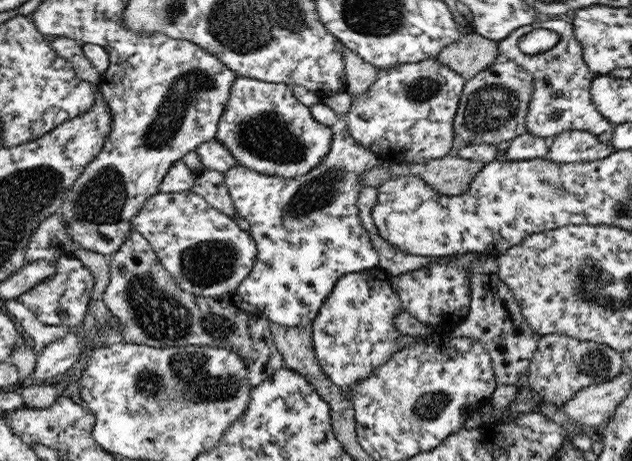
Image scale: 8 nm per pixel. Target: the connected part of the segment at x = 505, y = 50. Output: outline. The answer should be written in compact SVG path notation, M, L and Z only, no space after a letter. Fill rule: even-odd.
M561 18L547 21L537 20L533 24L514 29L509 33L505 39L498 43L498 53L500 59L513 61L523 72L529 73L532 78L534 90L525 119L526 133L546 138L579 129L579 131L593 133L603 143L610 141L615 124L602 117L592 103L590 86L595 75L590 73L583 60L582 47L575 40L573 24L561 20ZM541 28L557 32L559 43L544 53L537 53L533 56L523 54L518 47L519 38Z

